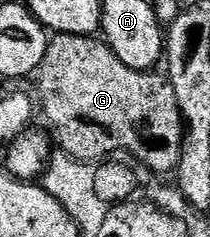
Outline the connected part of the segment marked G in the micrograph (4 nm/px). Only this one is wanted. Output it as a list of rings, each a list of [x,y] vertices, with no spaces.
[[[56,34],[47,44],[43,66],[37,72],[38,79],[41,115],[51,126],[49,135],[54,146],[64,155],[74,160],[92,161],[115,151],[127,151],[137,164],[143,164],[159,177],[167,177],[165,175],[178,168],[183,152],[183,114],[177,105],[177,93],[173,93],[173,85],[166,74],[134,71],[121,65],[106,42],[98,38]]]

